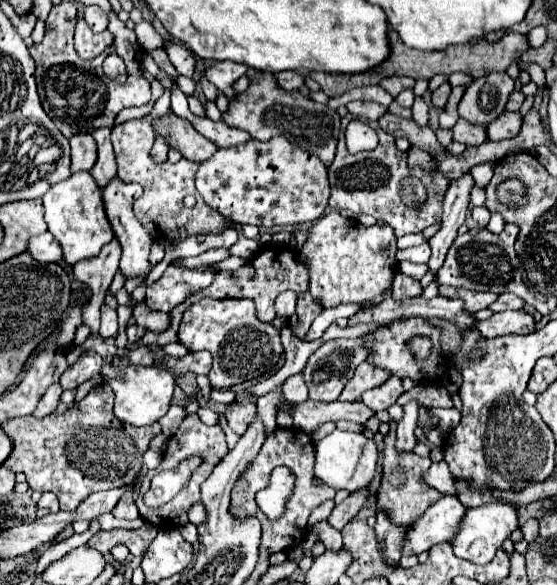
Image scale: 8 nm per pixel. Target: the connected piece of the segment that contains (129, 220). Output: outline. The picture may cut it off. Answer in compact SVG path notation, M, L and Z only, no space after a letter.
M119 177L111 179L111 183L103 189L105 193L105 211L107 217L111 221L113 233L119 239L121 247L123 247L123 255L121 255L121 265L119 271L123 273L125 279L133 279L133 277L147 277L153 269L153 265L149 263L149 249L151 249L151 237L147 235L147 231L141 227L141 223L135 219L131 205L137 199L139 193L143 193L143 189L139 187L139 183L123 183Z

